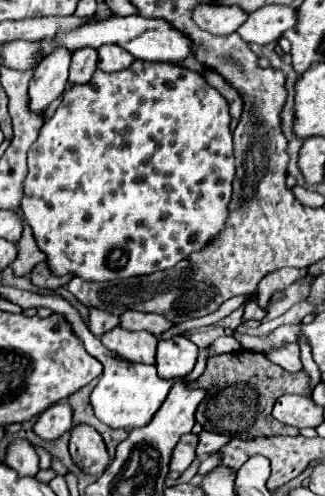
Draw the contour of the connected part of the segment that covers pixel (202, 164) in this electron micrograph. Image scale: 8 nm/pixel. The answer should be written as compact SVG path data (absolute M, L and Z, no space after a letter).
M135 60L129 68L105 74L97 70L93 78L85 86L69 86L63 92L63 100L55 114L43 124L39 130L39 138L33 142L29 150L29 172L23 182L23 200L21 210L33 228L33 236L37 240L37 246L47 254L47 262L53 270L53 274L63 276L73 272L75 276L81 276L85 280L93 282L105 282L115 278L131 278L131 276L143 276L151 274L155 270L167 270L173 268L179 260L189 258L193 250L199 250L205 246L217 232L223 230L223 224L227 220L227 204L231 200L231 182L235 178L235 158L233 158L233 138L231 138L231 116L229 116L229 104L217 90L207 86L205 78L193 70L187 70L183 66L175 66L169 62L141 62Z

